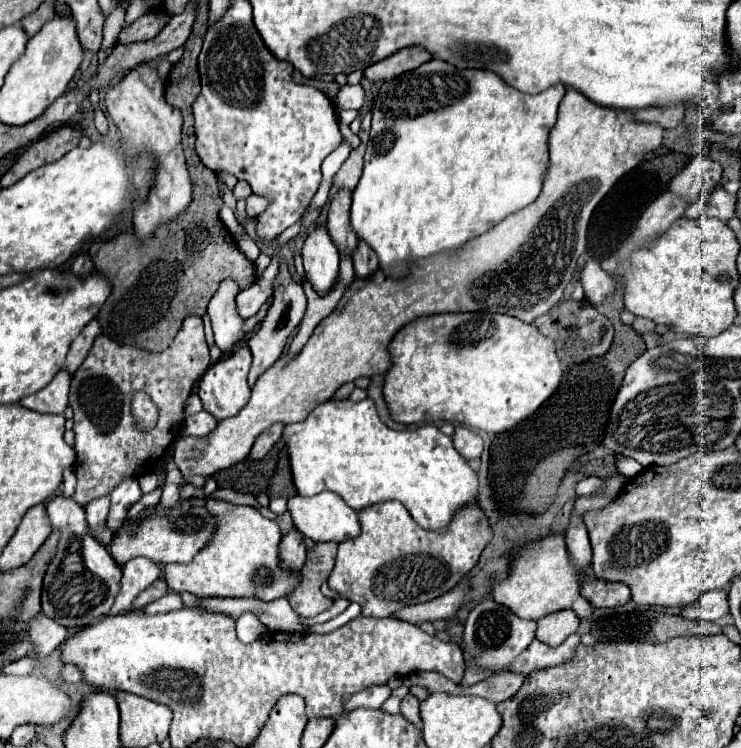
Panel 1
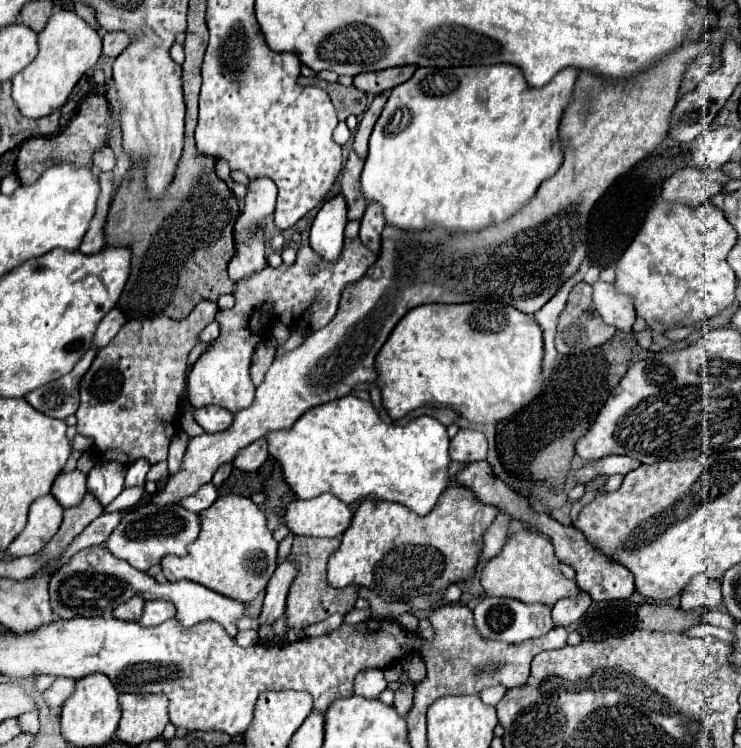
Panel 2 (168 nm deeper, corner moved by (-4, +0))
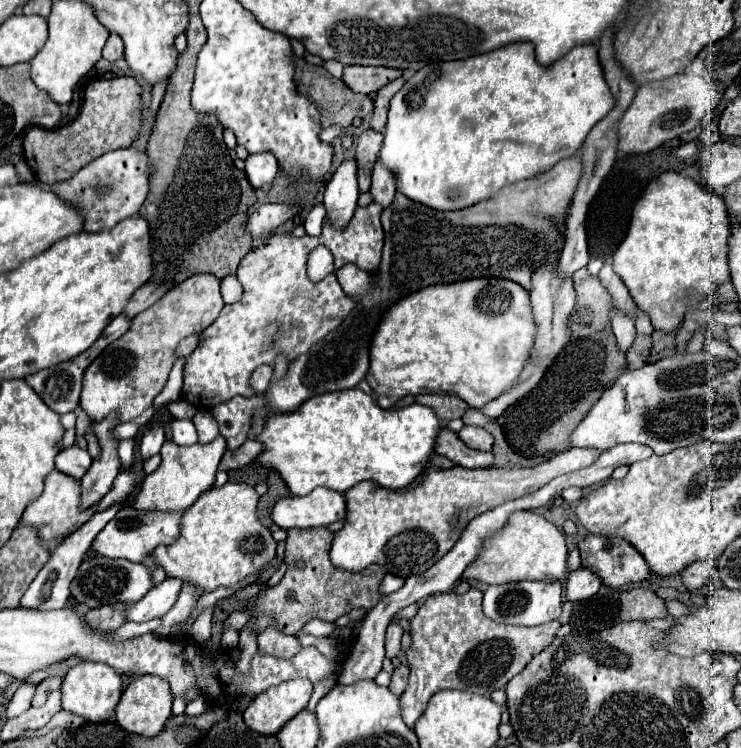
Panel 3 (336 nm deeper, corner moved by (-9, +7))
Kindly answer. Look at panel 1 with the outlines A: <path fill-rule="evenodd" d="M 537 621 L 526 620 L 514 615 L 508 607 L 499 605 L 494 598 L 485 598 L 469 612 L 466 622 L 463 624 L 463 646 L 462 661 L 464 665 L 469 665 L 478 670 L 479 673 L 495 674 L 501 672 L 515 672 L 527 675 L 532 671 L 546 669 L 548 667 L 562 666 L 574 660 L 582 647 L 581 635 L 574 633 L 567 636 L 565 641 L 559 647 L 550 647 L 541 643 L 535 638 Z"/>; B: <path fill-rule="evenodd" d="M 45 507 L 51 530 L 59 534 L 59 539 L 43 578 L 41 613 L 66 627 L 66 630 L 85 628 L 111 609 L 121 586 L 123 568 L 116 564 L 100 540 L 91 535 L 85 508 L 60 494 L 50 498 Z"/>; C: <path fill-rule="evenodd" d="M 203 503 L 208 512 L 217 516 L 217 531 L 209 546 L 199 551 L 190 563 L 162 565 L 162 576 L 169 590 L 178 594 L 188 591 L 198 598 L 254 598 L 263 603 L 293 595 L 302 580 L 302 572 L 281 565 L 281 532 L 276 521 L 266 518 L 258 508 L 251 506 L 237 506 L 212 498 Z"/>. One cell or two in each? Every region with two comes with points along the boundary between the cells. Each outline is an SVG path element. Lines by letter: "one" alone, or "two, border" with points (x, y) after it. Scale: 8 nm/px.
A: two, border (535, 638), (512, 664), (509, 671)
B: one
C: one

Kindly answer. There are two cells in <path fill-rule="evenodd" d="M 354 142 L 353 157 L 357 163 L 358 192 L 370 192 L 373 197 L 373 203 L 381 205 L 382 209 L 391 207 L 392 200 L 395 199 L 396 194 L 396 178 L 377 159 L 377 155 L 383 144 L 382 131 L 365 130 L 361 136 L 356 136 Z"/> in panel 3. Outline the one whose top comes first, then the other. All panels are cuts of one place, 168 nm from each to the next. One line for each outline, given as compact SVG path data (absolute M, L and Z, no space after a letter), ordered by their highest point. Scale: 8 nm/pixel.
M365 130L354 139L353 157L357 163L358 192L370 192L372 168L375 167L377 155L383 144L382 131Z
M378 161L372 168L370 194L373 197L373 203L381 205L382 209L391 207L392 200L395 199L396 178L389 172L389 169L384 168Z

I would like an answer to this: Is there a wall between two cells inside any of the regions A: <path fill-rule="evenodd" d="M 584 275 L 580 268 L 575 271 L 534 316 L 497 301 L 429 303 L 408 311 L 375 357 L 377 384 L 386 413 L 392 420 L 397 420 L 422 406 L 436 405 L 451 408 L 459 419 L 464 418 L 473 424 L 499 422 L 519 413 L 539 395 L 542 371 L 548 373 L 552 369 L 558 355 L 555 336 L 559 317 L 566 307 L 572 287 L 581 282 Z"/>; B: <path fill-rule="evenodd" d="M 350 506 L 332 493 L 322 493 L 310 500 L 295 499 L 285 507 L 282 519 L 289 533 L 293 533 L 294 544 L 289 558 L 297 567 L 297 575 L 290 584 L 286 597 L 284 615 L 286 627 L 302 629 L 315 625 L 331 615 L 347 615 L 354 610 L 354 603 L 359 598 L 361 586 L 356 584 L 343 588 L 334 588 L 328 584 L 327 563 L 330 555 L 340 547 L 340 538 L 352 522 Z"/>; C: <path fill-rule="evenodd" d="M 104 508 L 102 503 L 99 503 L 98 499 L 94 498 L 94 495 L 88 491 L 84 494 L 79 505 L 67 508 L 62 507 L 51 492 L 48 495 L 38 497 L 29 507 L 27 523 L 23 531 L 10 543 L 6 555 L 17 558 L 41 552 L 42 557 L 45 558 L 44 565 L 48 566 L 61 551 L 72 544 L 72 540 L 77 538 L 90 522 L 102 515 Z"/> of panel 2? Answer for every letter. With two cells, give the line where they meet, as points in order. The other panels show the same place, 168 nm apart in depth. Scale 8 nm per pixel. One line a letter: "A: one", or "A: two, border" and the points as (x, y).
A: two, border (534, 316), (533, 318), (542, 331), (542, 357), (540, 365), (542, 370)
B: two, border (296, 536), (335, 536), (339, 539)
C: two, border (65, 508), (58, 530), (41, 551)

